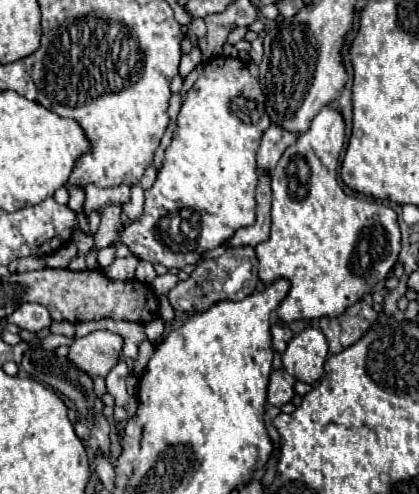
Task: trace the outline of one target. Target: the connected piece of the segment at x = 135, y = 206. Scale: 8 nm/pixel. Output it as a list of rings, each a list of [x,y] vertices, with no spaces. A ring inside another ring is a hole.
[[[133,184],[131,186],[131,200],[123,206],[123,214],[121,214],[123,224],[133,222],[135,218],[139,218],[141,212],[143,212],[143,188],[141,188],[141,184]]]

